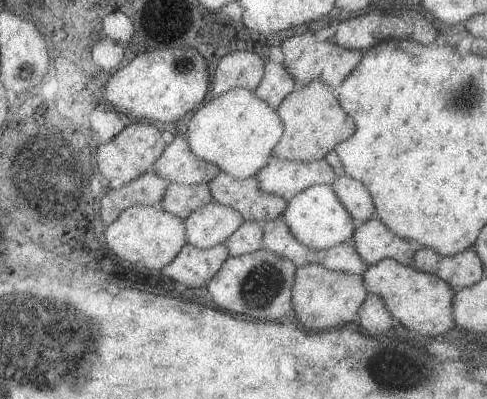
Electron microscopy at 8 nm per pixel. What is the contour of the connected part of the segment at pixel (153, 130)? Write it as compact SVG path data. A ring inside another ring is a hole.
M135 121L116 135L112 142L100 146L100 152L98 152L100 166L98 168L100 172L104 172L107 180L118 179L125 185L138 180L148 171L152 171L166 150L167 145L162 138L162 132L156 126Z

